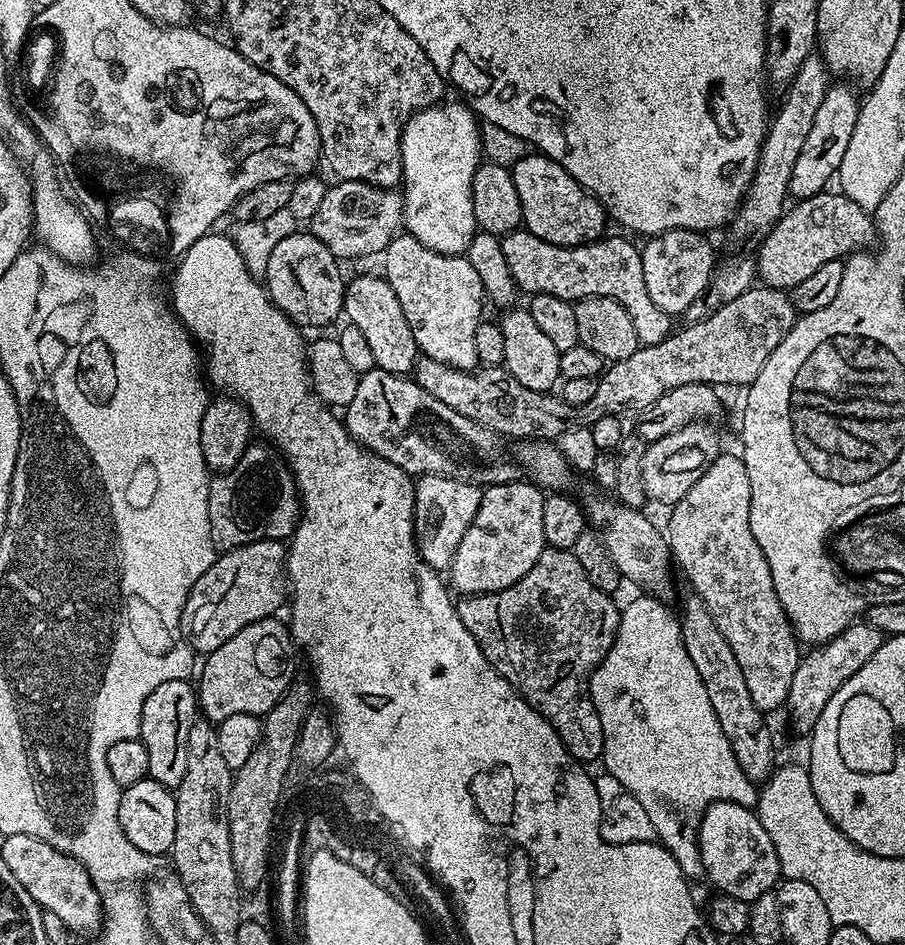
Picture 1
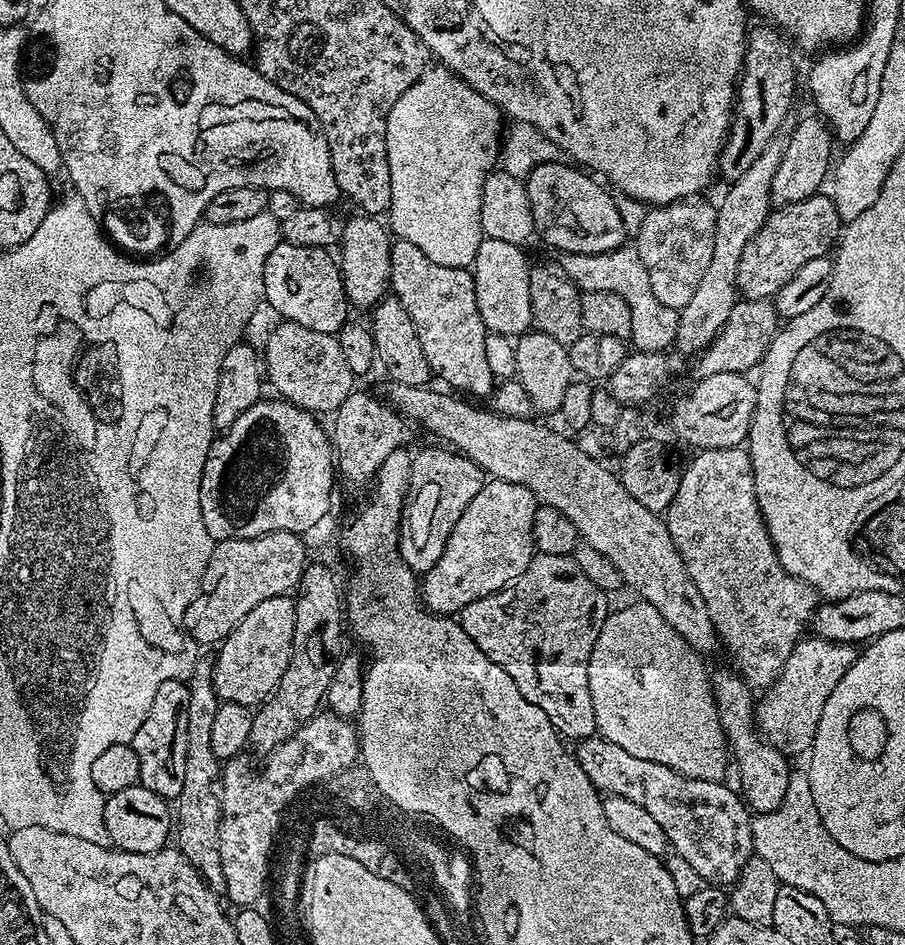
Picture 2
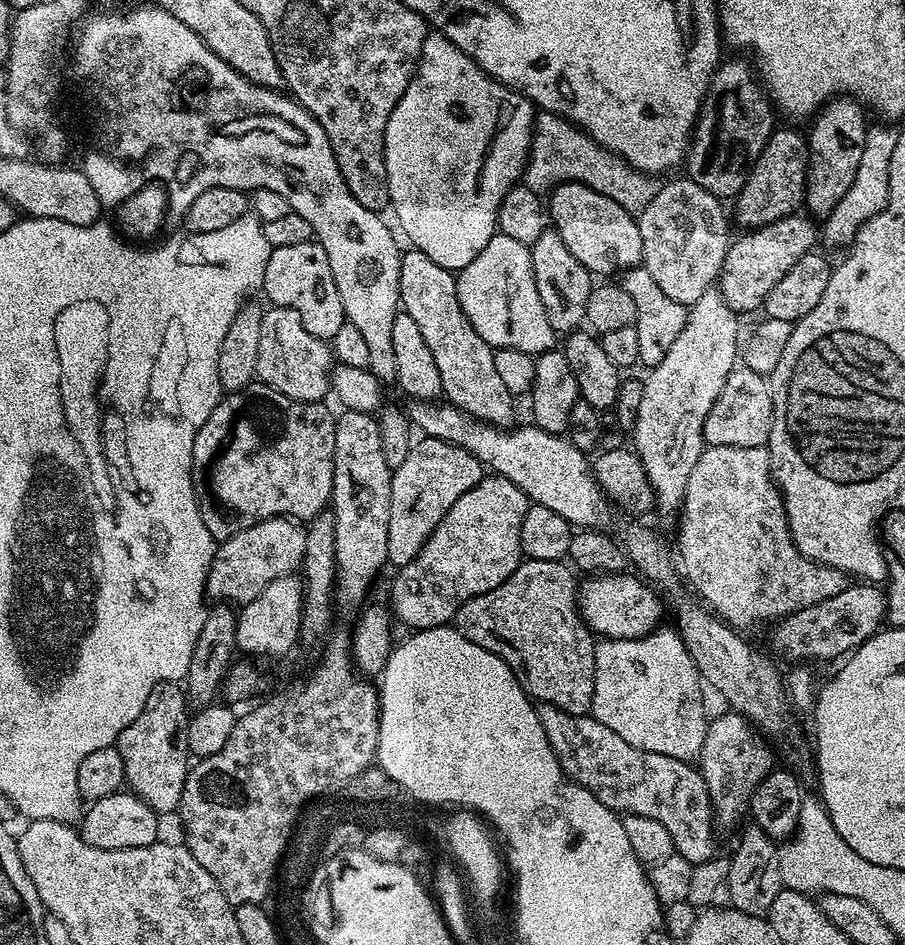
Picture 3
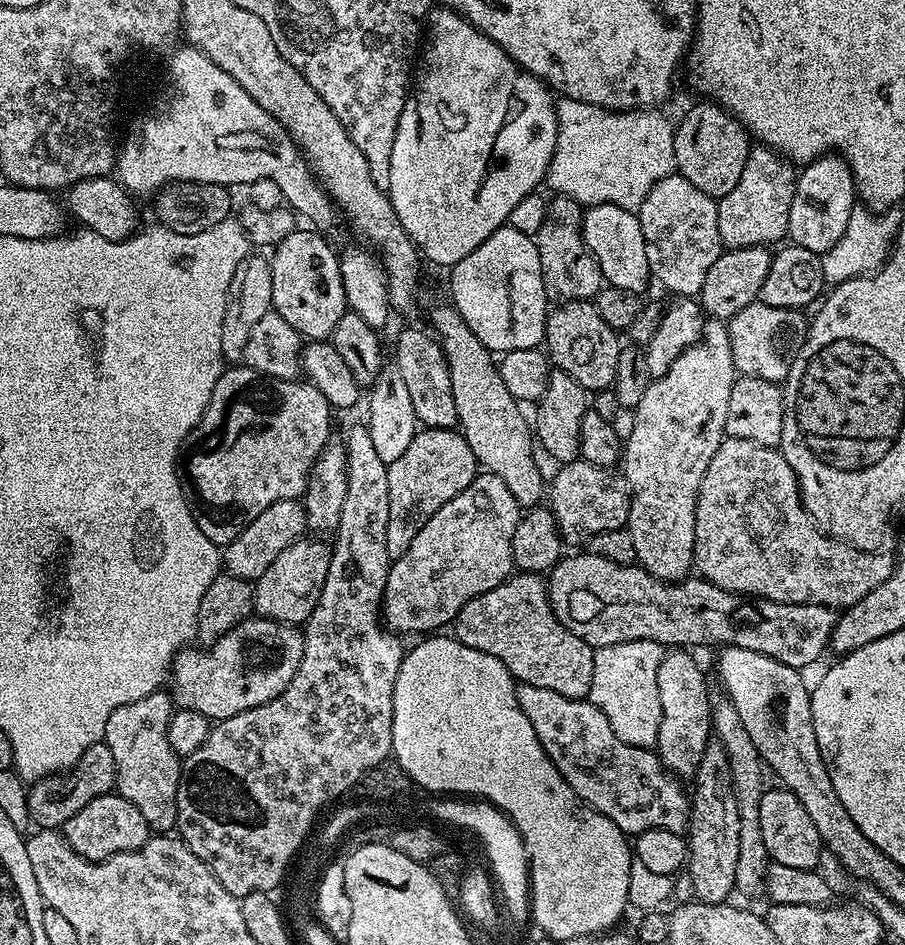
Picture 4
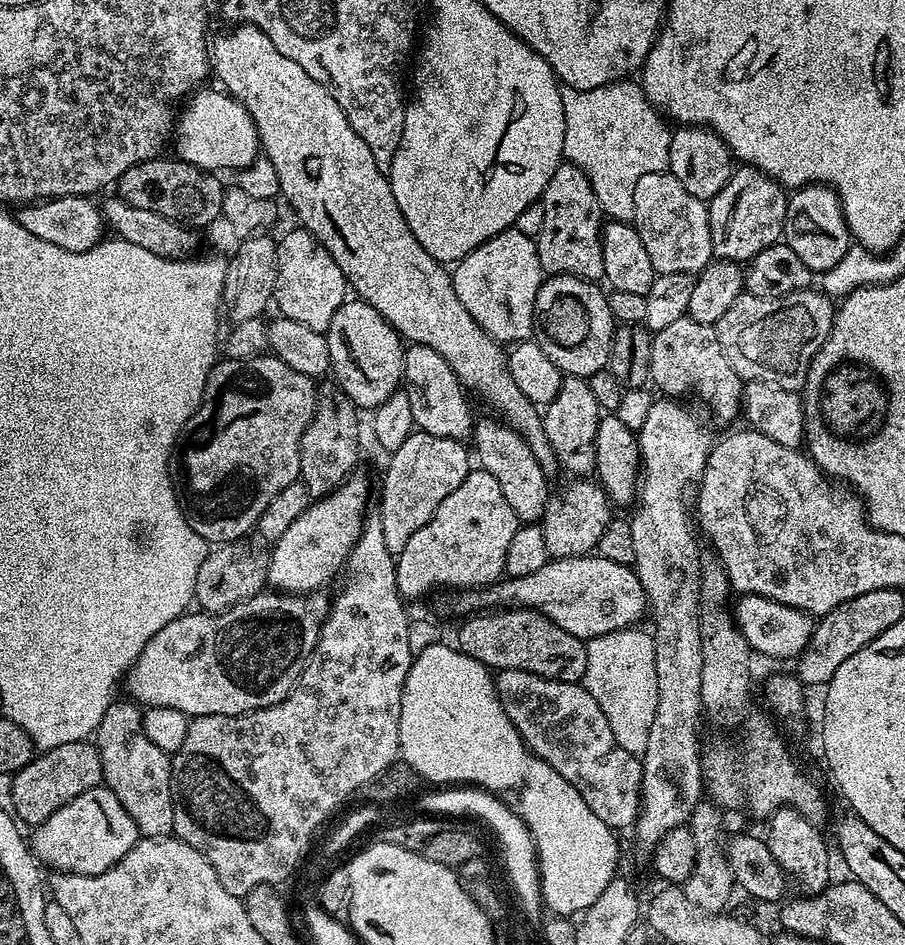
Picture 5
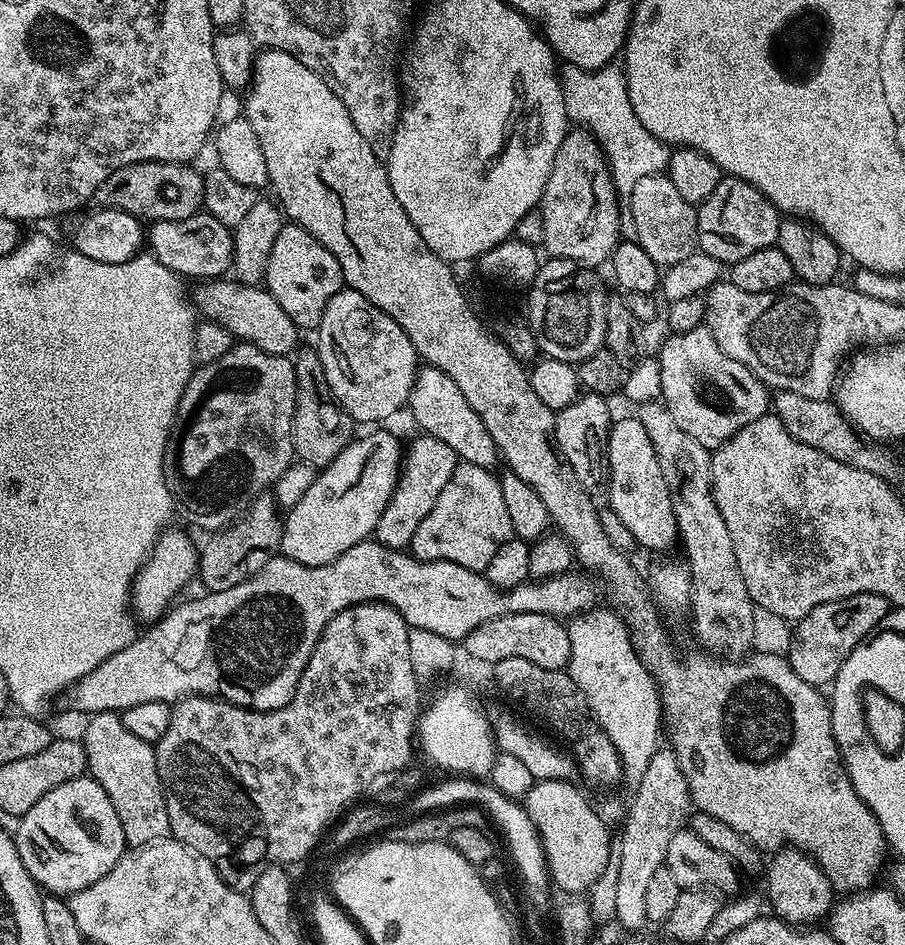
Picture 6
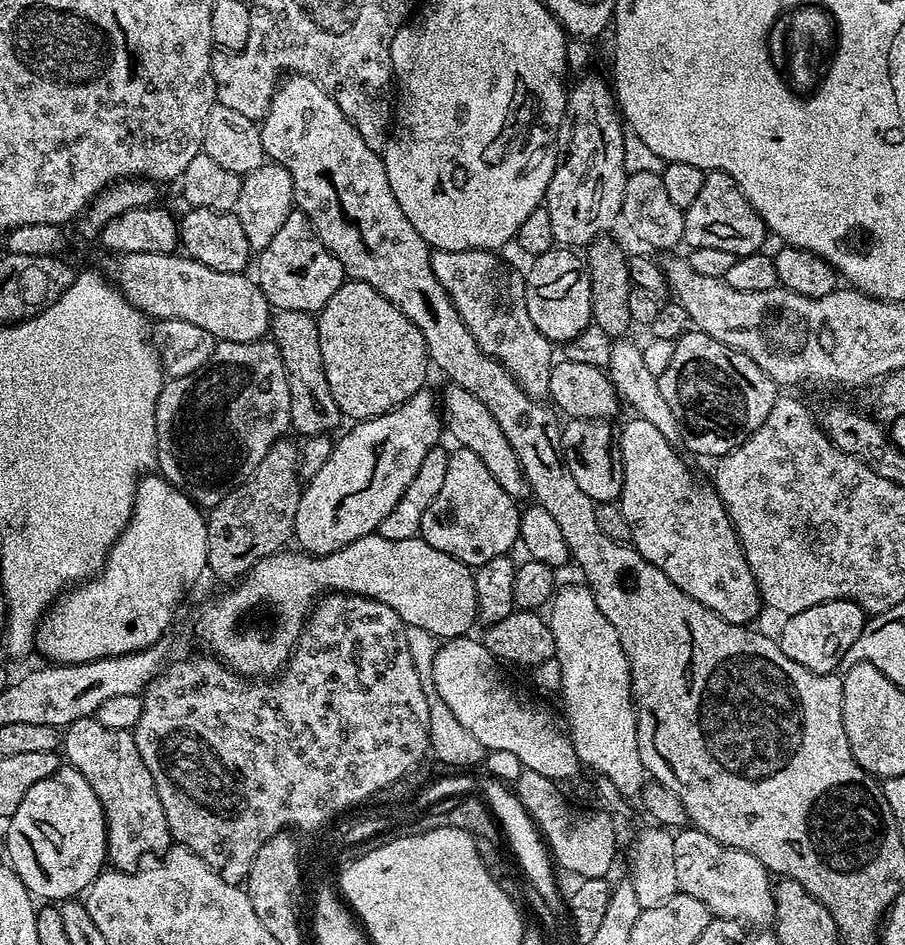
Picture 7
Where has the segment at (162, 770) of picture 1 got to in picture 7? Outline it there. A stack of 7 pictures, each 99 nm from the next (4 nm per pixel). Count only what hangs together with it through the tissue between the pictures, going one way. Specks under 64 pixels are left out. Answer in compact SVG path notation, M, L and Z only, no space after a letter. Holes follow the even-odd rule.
M87 716L86 718L78 718L74 723L68 725L62 732L62 756L65 761L74 770L78 770L78 774L82 774L82 778L86 778L86 782L90 782L90 786L94 790L94 794L98 794L98 802L102 802L102 810L104 811L104 824L108 827L108 855L107 863L113 869L122 872L131 872L141 867L143 858L147 852L157 852L163 854L168 851L173 843L172 835L168 829L166 822L166 814L162 810L162 802L158 798L158 790L154 786L154 778L150 778L150 770L146 770L146 762L142 762L142 754L138 754L138 746L136 745L135 735L129 730L109 730L106 726L102 726L102 722L98 722L95 716Z

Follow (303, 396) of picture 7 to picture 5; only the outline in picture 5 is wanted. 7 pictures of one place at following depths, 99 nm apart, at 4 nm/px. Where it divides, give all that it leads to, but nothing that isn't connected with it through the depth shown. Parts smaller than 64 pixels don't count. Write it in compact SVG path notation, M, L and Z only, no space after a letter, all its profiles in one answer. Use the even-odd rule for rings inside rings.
M321 383L316 398L316 409L306 434L300 443L300 478L312 500L321 500L336 491L353 472L360 456L360 416L351 398L335 383Z

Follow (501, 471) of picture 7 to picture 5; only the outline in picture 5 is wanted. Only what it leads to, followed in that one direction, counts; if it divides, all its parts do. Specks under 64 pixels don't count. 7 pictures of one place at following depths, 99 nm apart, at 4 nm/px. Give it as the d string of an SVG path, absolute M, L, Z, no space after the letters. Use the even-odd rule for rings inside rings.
M414 343L405 347L402 391L409 398L413 422L419 431L434 434L434 438L450 438L461 442L471 437L474 415L468 405L469 393L454 374L450 362L446 362L438 350Z

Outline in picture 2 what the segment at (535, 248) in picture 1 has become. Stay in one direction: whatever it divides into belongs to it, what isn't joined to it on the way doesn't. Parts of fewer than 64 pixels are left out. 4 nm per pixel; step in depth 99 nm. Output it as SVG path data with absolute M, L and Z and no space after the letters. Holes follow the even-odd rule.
M635 246L616 248L613 252L602 254L574 254L561 255L558 263L559 271L563 272L581 293L593 292L596 287L618 294L626 306L630 306L630 322L632 335L630 344L638 352L667 353L676 343L680 313L675 308L666 306L654 294L650 286L650 276L643 265L639 250Z

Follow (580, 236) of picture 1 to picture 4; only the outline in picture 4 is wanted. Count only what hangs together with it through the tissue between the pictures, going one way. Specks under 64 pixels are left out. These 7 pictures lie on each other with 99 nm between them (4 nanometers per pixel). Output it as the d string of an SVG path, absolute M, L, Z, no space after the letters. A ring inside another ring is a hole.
M594 204L583 213L582 238L598 262L605 281L618 290L644 294L653 279L646 258L646 239L637 213L613 204Z

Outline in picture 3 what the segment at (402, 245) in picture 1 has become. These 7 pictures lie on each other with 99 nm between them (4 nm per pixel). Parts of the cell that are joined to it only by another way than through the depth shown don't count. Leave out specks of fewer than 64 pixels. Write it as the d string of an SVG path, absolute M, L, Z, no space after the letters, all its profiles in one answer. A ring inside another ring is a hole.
M415 250L405 251L401 258L400 303L402 312L403 315L414 318L414 323L418 325L426 346L430 346L430 354L438 366L438 375L442 377L443 399L458 410L464 411L466 415L504 430L515 421L512 420L516 416L516 408L512 405L515 404L514 398L510 390L506 390L502 378L498 375L498 369L494 366L493 347L478 336L478 331L474 330L470 319L466 318L466 314L463 313L458 300L456 279L457 277L448 269L438 266L438 262L426 258L426 254Z

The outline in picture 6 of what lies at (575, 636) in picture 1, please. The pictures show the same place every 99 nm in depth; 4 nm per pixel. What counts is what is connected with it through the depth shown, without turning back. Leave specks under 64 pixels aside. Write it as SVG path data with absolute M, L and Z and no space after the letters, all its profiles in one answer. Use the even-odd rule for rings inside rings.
M506 614L482 622L482 626L470 630L462 641L464 652L472 660L491 666L502 662L502 658L527 658L542 670L567 669L570 662L570 634L557 617L546 614Z

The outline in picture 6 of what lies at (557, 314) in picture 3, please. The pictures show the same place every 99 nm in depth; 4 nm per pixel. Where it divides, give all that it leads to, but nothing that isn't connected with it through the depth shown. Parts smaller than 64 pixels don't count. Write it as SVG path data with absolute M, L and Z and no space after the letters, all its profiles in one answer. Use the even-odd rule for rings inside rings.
M573 127L565 134L562 146L558 146L558 154L554 154L554 166L538 205L546 229L543 251L557 260L572 260L585 266L597 266L603 260L605 263L621 239L620 203L600 141L591 131Z

